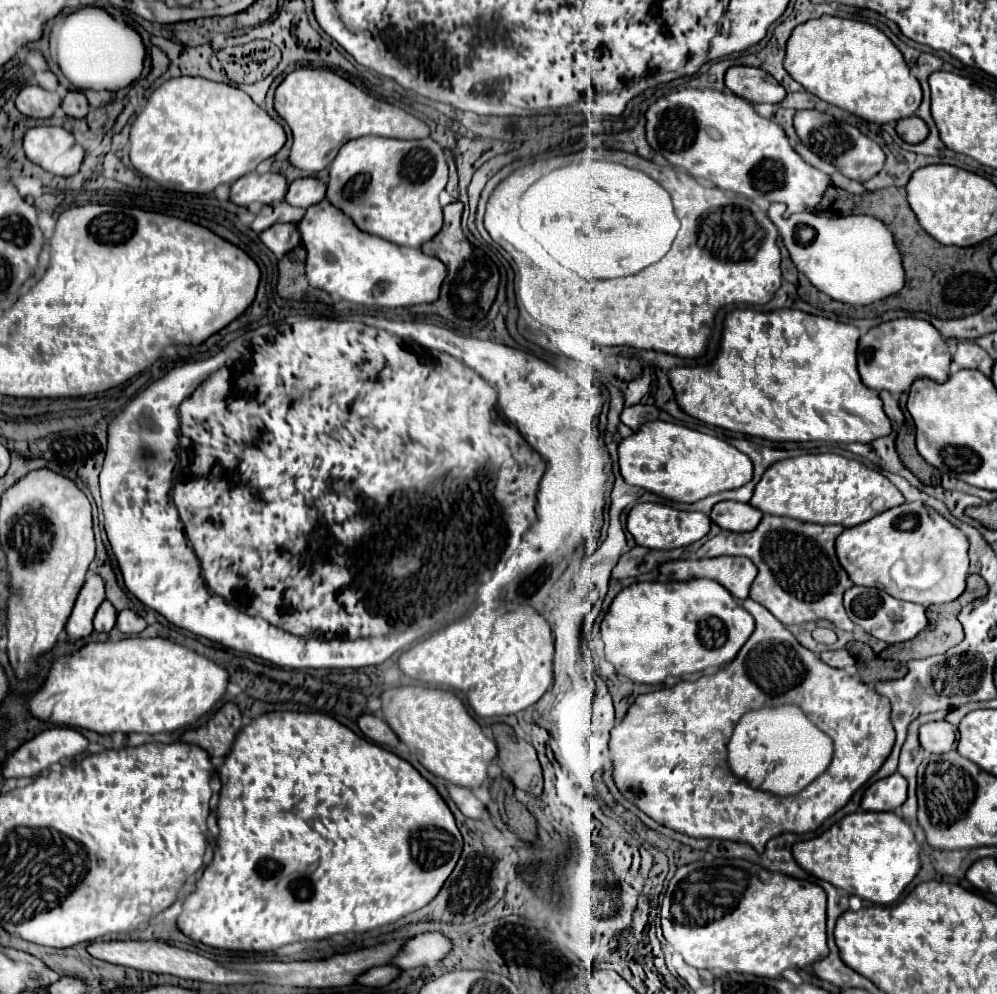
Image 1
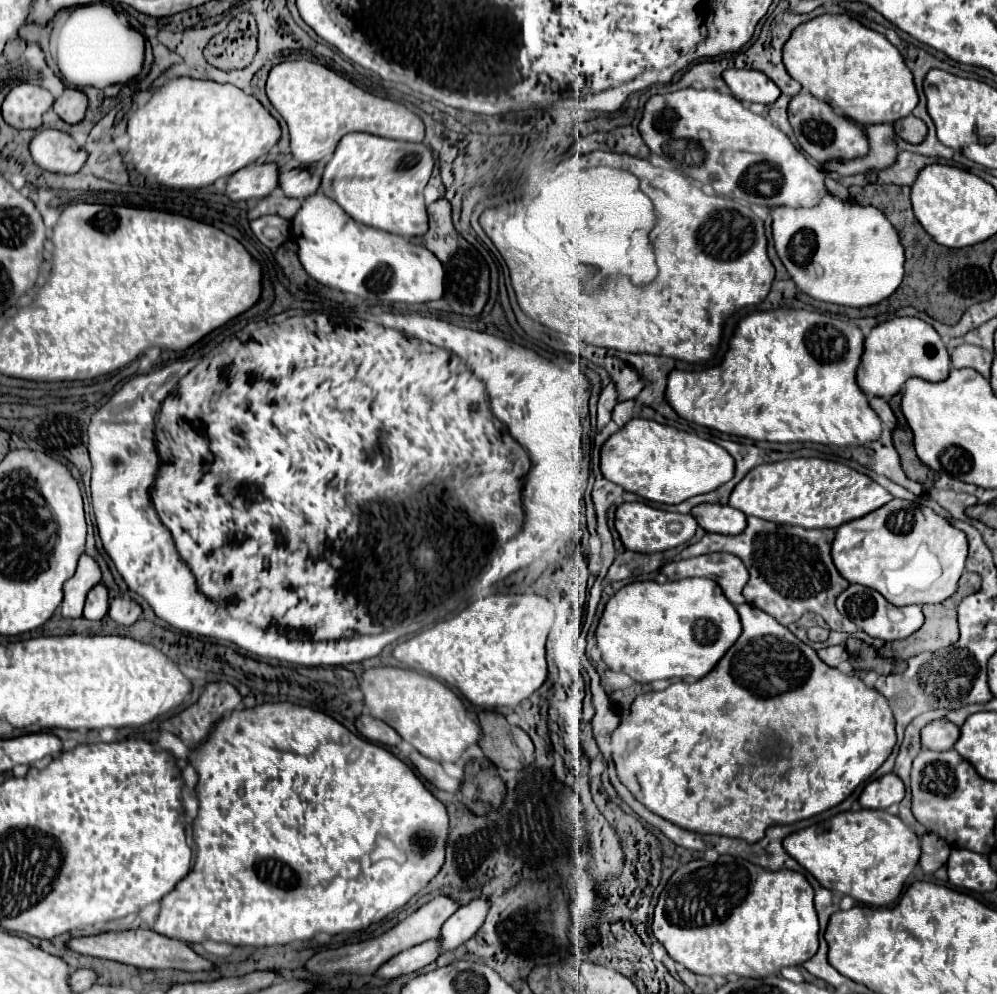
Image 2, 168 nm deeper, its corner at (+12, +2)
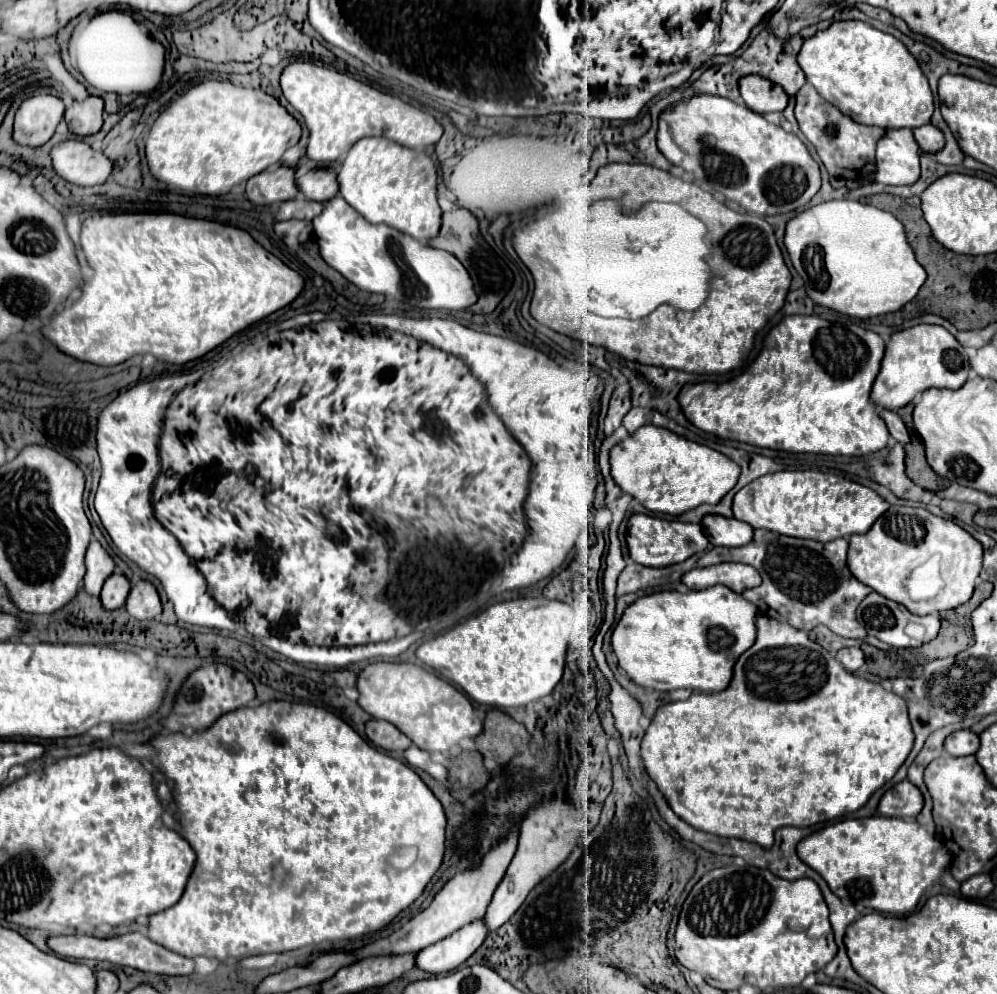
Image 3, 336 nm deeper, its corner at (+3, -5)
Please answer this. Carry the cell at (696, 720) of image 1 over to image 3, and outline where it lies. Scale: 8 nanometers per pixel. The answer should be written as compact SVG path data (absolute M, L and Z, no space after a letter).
M759 614L757 616L757 640L743 656L739 656L729 688L723 692L693 692L683 702L669 702L661 706L641 742L641 758L645 762L647 774L657 782L659 790L665 794L673 812L681 816L687 824L691 824L697 830L715 834L715 836L751 840L763 848L769 848L773 844L773 832L781 826L807 828L807 826L827 822L827 820L859 810L869 800L869 796L875 790L879 790L885 782L889 782L895 776L895 772L899 770L899 766L907 760L913 748L913 738L915 736L911 730L907 704L901 696L887 692L877 682L869 682L865 678L859 678L847 672L825 648L819 648L817 642L811 642L807 632Z

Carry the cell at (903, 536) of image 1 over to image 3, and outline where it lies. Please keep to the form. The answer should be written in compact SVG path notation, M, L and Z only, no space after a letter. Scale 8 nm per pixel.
M891 506L875 520L867 534L851 536L847 558L847 566L859 582L907 606L917 616L965 604L977 586L981 562L981 544L959 524L909 506Z

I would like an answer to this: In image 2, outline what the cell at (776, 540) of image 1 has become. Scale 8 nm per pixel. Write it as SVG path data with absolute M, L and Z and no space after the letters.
M748 517L748 527L740 535L718 535L706 533L698 543L688 545L680 555L698 557L714 551L734 553L740 557L750 573L742 595L744 599L772 615L778 623L790 625L802 617L806 611L814 611L824 617L830 629L854 633L856 627L844 615L836 611L836 597L848 587L846 579L838 573L830 557L830 545L834 539L834 529L804 529L792 525L780 525L764 521L758 517Z

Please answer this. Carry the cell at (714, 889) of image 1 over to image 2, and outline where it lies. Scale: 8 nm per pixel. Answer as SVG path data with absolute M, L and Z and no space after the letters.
M720 855L714 863L706 859L690 861L678 867L654 907L652 933L668 955L698 975L738 975L768 977L782 967L802 965L818 951L818 917L814 911L814 889L804 875L788 869L770 871L750 861Z

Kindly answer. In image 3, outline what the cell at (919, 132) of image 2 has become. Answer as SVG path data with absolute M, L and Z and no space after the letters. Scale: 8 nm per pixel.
M933 124L919 126L913 130L913 134L915 134L915 140L923 152L939 152L945 146L943 132L939 128L935 128Z

